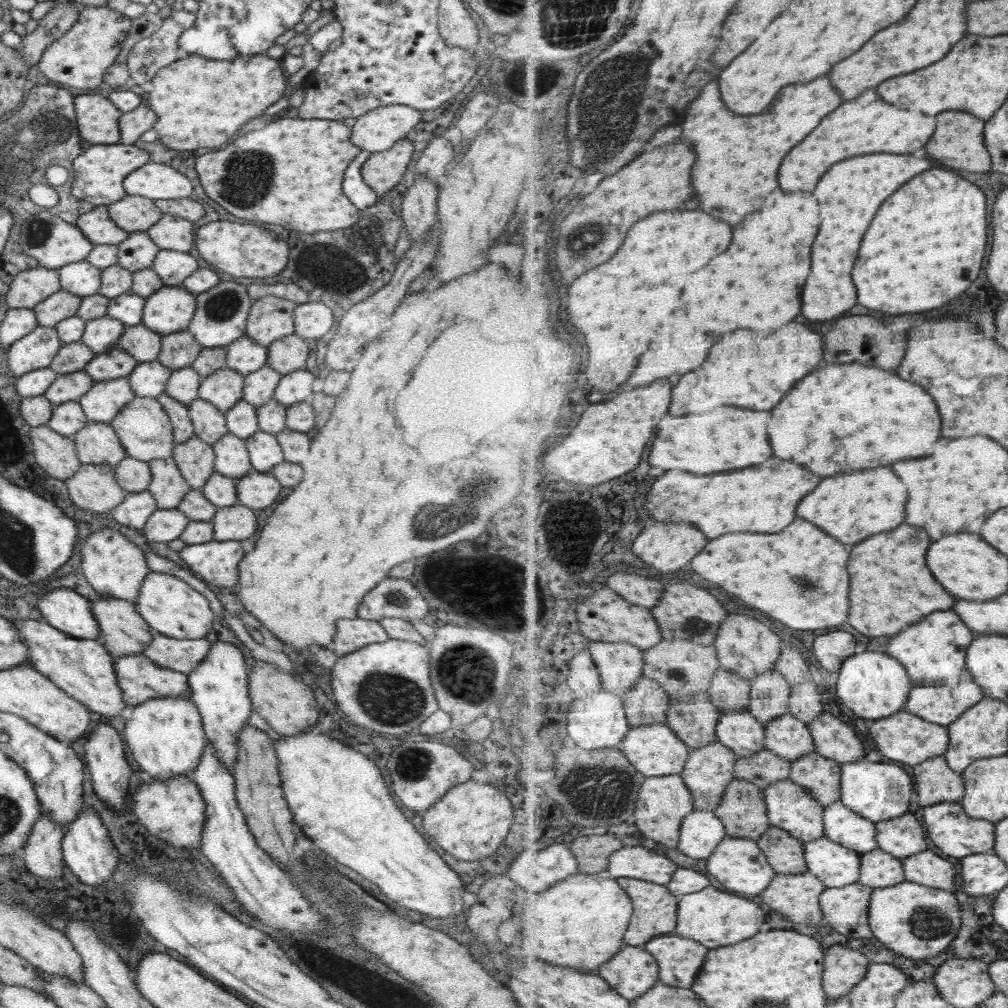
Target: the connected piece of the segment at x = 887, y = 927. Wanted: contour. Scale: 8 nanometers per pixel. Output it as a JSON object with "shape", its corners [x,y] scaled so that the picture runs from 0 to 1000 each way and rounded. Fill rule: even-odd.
{"shape":[[[900,873],[891,879],[868,881],[864,893],[864,918],[870,932],[891,946],[917,952],[943,940],[954,923],[954,905],[954,899],[944,884]]]}

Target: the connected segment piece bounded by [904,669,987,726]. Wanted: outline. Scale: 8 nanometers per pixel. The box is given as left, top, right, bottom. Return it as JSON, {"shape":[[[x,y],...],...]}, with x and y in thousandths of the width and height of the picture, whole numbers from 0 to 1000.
{"shape":[[[957,664],[954,675],[948,682],[907,682],[897,704],[935,720],[942,720],[979,691],[962,664]]]}

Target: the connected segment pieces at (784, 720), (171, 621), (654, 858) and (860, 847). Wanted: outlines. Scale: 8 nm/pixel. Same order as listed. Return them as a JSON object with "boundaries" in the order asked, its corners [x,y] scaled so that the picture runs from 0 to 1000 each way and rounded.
{"boundaries":[[[[785,706],[761,718],[761,742],[783,755],[811,745],[803,717]]],[[[148,566],[133,598],[149,625],[177,635],[202,634],[214,614],[202,587],[194,585],[192,576],[179,569]]],[[[628,839],[613,843],[606,853],[607,859],[603,862],[605,871],[634,871],[644,875],[655,875],[655,877],[663,878],[670,870],[671,864],[675,861],[669,853],[661,850],[658,845],[647,845],[639,839]]],[[[835,793],[818,804],[818,819],[819,830],[853,847],[873,841],[870,817],[837,800]]]]}

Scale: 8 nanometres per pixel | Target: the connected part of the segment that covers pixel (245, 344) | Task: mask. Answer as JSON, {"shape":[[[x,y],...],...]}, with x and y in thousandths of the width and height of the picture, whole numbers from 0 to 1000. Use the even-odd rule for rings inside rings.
{"shape":[[[240,333],[223,344],[224,364],[244,373],[261,365],[265,359],[265,345]]]}

